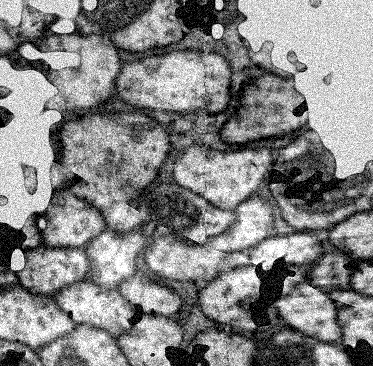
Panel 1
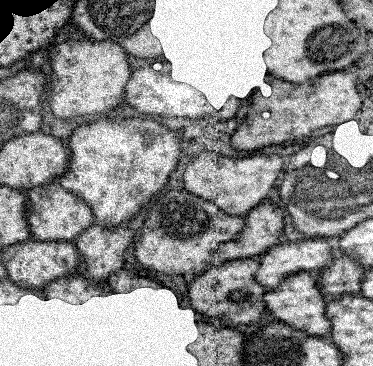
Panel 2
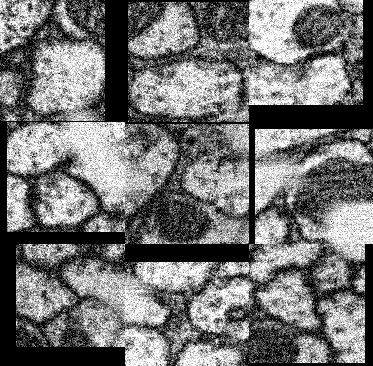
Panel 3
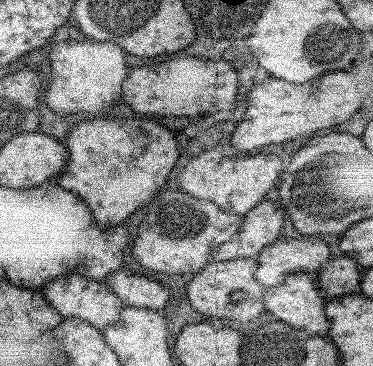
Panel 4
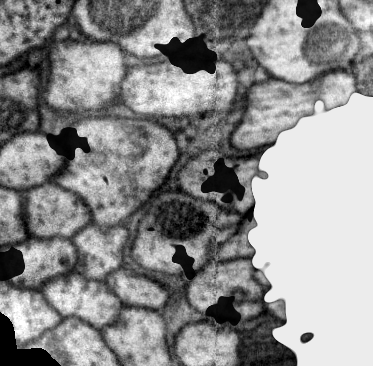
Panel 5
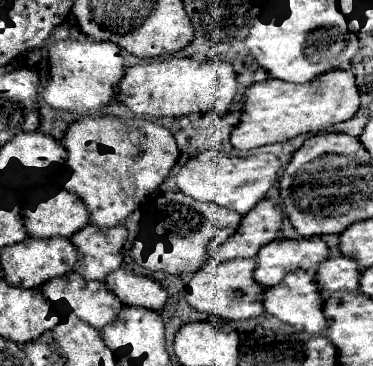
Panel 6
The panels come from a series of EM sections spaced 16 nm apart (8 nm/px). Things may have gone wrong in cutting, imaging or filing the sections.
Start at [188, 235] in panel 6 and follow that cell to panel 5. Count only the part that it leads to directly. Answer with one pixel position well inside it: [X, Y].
[175, 236]

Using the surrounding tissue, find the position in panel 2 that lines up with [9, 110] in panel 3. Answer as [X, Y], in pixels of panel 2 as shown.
[29, 111]

